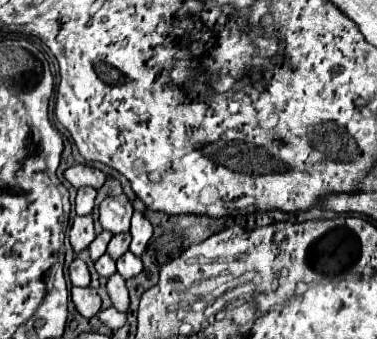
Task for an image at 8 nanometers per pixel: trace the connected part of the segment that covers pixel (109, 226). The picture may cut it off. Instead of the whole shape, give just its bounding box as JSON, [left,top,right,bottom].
[99,194,133,234]

